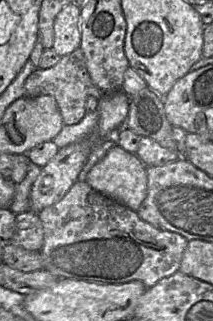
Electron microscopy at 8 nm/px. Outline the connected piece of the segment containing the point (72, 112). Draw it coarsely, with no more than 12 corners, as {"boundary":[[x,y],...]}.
{"boundary":[[81,48],[36,68],[25,96],[51,96],[64,125],[79,123],[92,82]]}

